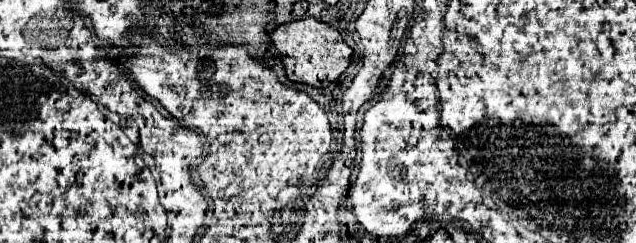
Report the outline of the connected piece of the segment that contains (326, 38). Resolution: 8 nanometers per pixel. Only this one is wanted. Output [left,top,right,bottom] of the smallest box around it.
[272,17,352,87]

